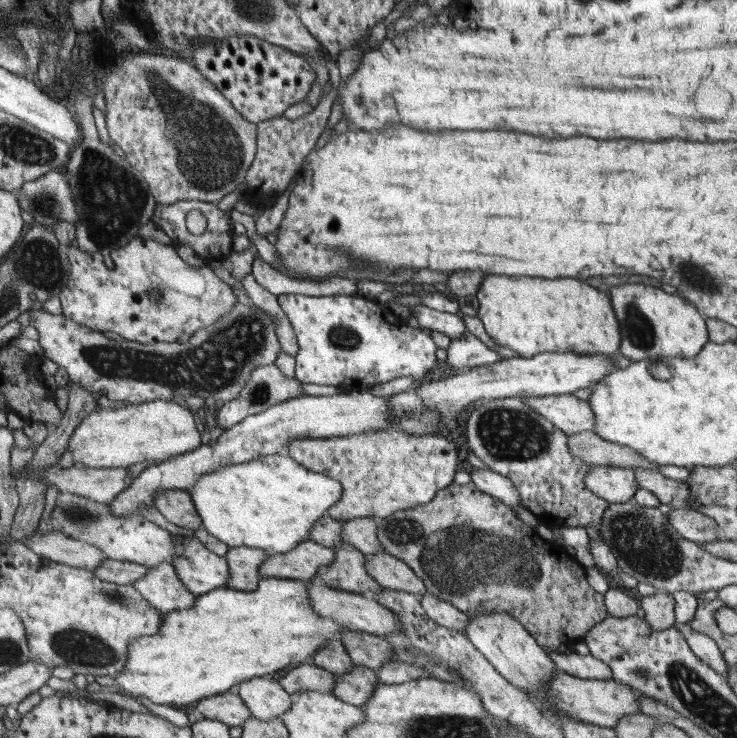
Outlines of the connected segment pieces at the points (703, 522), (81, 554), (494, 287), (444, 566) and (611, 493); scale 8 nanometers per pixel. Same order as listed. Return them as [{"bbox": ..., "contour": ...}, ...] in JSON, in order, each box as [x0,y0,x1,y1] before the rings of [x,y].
[{"bbox":[665,508,717,544],"contour":[[[689,508],[671,510],[665,520],[669,526],[673,526],[673,530],[681,538],[693,544],[717,542],[717,524],[707,516],[701,516],[697,510],[689,510]]]},{"bbox":[21,530,105,572],"contour":[[[35,530],[29,538],[21,540],[21,544],[25,544],[29,550],[33,550],[39,556],[45,556],[47,560],[67,564],[69,568],[89,570],[89,572],[97,570],[105,560],[105,554],[99,552],[97,546],[65,538],[63,534],[57,532],[39,536]]]},{"bbox":[475,276,621,358],"contour":[[[487,276],[481,282],[479,292],[475,294],[479,302],[477,318],[483,322],[485,332],[493,342],[497,342],[497,346],[507,346],[509,350],[517,352],[519,358],[533,358],[543,352],[575,352],[575,354],[599,352],[607,358],[615,358],[621,344],[621,328],[613,312],[611,300],[605,294],[607,292],[599,292],[575,278],[547,280],[531,276]]]},{"bbox":[373,484,607,652],"contour":[[[451,484],[449,488],[439,490],[425,506],[393,512],[393,516],[387,520],[373,520],[383,552],[403,560],[415,572],[415,576],[423,580],[427,594],[451,604],[467,616],[491,616],[491,612],[507,612],[543,650],[557,652],[559,646],[569,646],[571,650],[575,642],[581,642],[593,626],[607,618],[603,596],[593,592],[593,588],[585,582],[585,568],[579,564],[577,556],[571,556],[567,548],[541,540],[515,514],[517,512],[513,508],[507,508],[499,500],[479,492],[473,484]]]},{"bbox":[583,466,637,504],"contour":[[[589,466],[589,474],[583,476],[583,486],[607,504],[631,502],[637,492],[637,480],[627,468]]]}]

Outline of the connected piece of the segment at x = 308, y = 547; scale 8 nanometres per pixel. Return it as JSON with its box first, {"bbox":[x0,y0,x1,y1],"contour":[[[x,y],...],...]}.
{"bbox":[257,542,337,580],"contour":[[[299,542],[291,552],[269,552],[269,558],[257,566],[263,578],[281,578],[281,580],[313,580],[321,566],[331,564],[337,554],[331,548],[325,548],[315,542]]]}

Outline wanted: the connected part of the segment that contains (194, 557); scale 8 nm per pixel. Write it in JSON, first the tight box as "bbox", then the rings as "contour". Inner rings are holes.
{"bbox":[171,536,231,598],"contour":[[[171,536],[171,540],[177,550],[177,558],[173,558],[171,564],[193,596],[199,598],[217,588],[225,588],[231,578],[231,568],[225,558],[211,554],[195,538]]]}

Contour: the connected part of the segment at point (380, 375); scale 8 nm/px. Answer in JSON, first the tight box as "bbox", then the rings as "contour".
{"bbox":[277,294,437,386],"contour":[[[281,294],[277,296],[281,310],[293,326],[297,336],[297,356],[295,356],[295,380],[299,384],[319,384],[319,386],[341,386],[349,380],[351,386],[371,386],[389,382],[399,376],[411,376],[417,382],[423,382],[423,374],[431,372],[437,366],[435,350],[437,344],[423,330],[413,330],[405,320],[397,318],[387,306],[371,302],[365,298],[351,296],[303,296],[303,294]]]}

